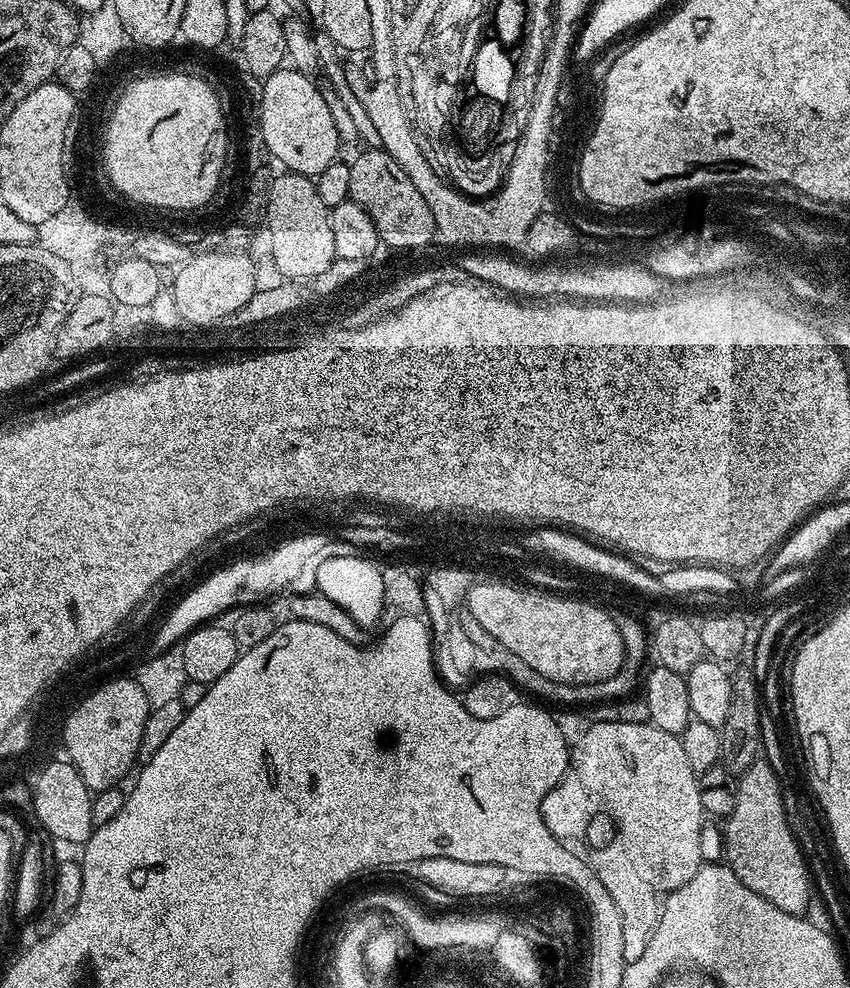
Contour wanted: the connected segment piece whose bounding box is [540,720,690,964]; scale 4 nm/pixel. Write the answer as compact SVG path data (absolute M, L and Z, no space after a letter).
M596 720L581 734L580 741L577 744L575 741L571 745L566 774L558 782L558 786L554 786L554 790L550 790L546 794L540 807L548 829L565 845L586 854L587 862L592 867L592 873L599 878L602 886L606 886L606 894L610 894L610 898L614 898L614 906L618 906L618 918L622 918L622 954L625 964L642 958L642 950L646 950L646 946L650 946L650 938L654 938L654 930L658 930L665 898L674 890L678 890L678 886L682 886L680 882L680 848L676 848L676 804L640 804L640 784L644 784L644 776L640 776L640 772L644 772L644 768L636 768L636 764L690 764L690 762L686 759L686 750L682 750L680 736L666 734L666 730L658 730L658 726L654 726L650 722L639 724L638 722Z

